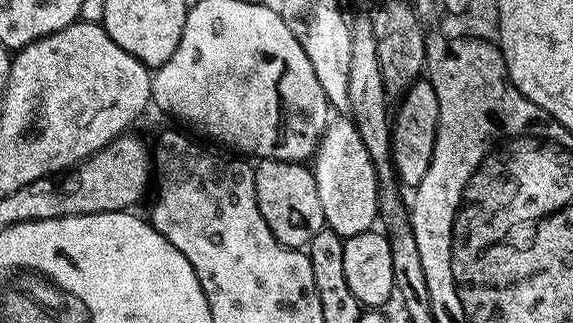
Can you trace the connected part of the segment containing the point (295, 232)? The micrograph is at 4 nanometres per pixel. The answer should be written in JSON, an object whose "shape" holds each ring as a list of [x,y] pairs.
{"shape":[[[261,159],[254,164],[257,209],[265,217],[265,225],[286,247],[306,248],[318,231],[324,230],[321,196],[317,194],[315,172],[307,163],[290,163]]]}

